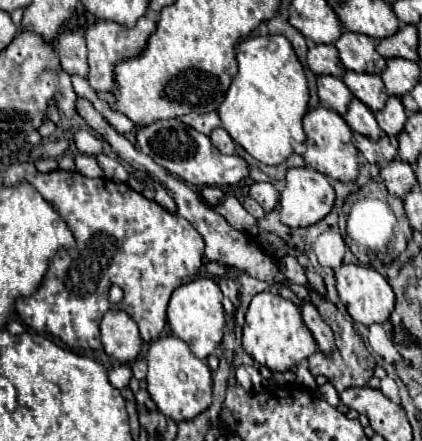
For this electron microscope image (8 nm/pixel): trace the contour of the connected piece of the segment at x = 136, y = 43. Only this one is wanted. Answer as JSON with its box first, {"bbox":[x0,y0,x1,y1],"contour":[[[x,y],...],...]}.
{"bbox":[84,18,156,92],"contour":[[[140,18],[138,24],[134,28],[126,28],[120,26],[116,22],[94,22],[90,24],[84,32],[86,32],[86,44],[88,44],[88,84],[96,90],[96,92],[112,92],[116,86],[112,82],[112,66],[116,66],[116,62],[124,60],[124,58],[132,58],[132,54],[138,54],[144,48],[144,42],[148,40],[148,34],[152,34],[152,30],[156,28],[156,24],[148,18]]]}

